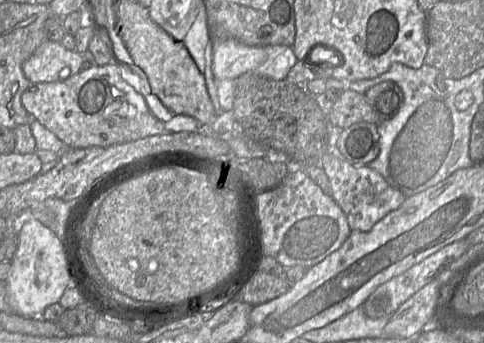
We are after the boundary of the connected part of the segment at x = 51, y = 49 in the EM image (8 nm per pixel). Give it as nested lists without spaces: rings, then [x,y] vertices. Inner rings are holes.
[[[46,39],[22,69],[31,83],[63,81],[86,66],[83,54],[66,49],[60,42]]]

